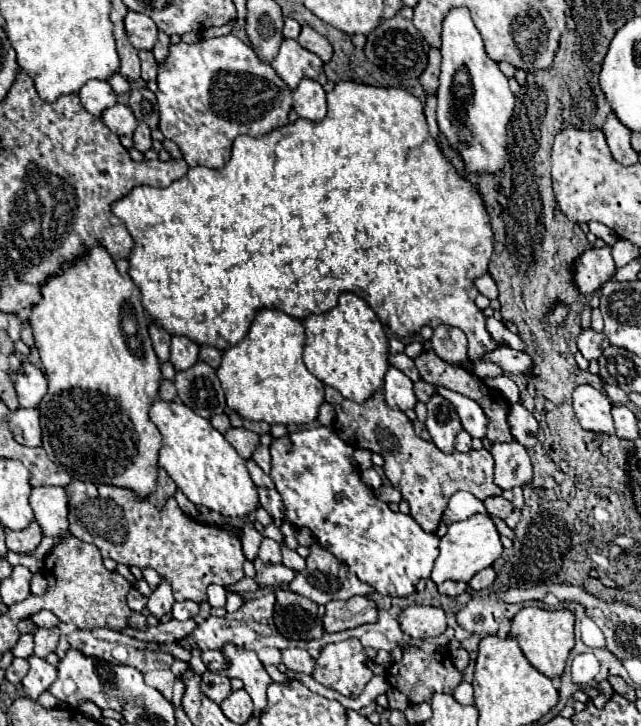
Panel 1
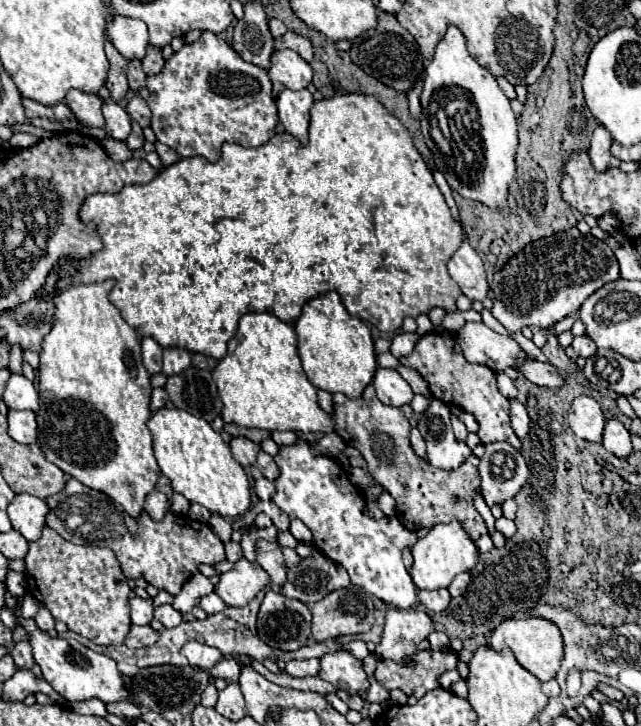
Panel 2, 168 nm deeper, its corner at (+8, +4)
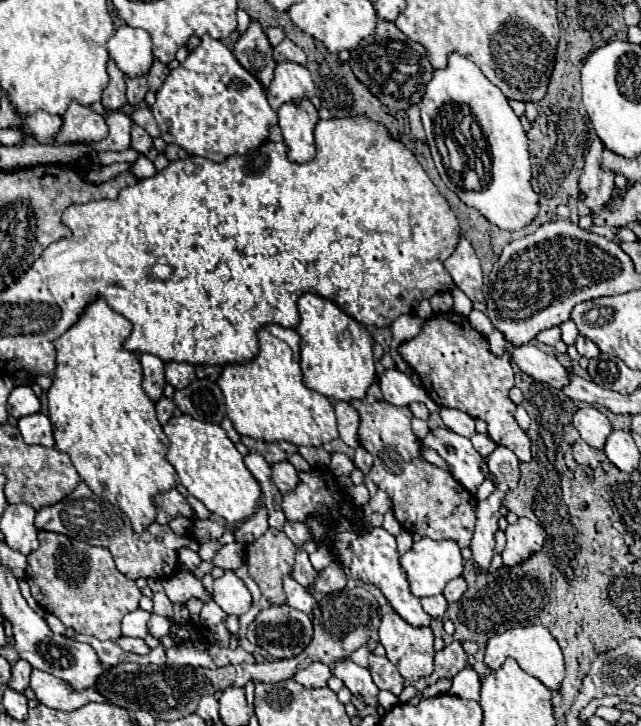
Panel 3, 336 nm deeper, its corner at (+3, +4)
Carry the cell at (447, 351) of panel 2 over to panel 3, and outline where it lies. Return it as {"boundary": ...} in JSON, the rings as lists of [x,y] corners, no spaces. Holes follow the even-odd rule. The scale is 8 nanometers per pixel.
{"boundary":[[[456,313],[434,315],[416,339],[398,347],[400,357],[416,371],[422,387],[440,407],[454,407],[470,417],[488,423],[488,435],[496,445],[504,445],[516,453],[520,461],[530,461],[530,439],[514,421],[516,405],[510,401],[508,391],[514,387],[514,373],[508,357],[494,357],[488,341],[470,327],[468,319]]]}

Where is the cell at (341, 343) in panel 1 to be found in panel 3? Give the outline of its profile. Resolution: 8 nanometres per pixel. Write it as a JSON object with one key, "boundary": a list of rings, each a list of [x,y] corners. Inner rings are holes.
{"boundary":[[[304,293],[298,299],[300,325],[296,331],[302,337],[300,367],[304,383],[320,395],[336,401],[364,399],[368,387],[376,379],[376,367],[372,357],[372,337],[362,323],[346,315],[334,301],[316,293]]]}

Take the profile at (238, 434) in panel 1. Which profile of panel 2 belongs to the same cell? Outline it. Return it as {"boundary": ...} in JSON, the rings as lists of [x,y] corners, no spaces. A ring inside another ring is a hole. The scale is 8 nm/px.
{"boundary":[[[235,437],[235,439],[231,439],[231,453],[233,453],[233,459],[235,459],[237,463],[241,463],[243,467],[255,465],[259,451],[261,451],[261,447],[255,445],[253,441],[245,439],[245,437]]]}

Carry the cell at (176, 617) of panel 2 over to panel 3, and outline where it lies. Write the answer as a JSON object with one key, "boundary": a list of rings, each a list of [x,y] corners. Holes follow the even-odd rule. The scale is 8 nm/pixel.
{"boundary":[[[152,613],[152,617],[150,617],[150,625],[148,625],[148,633],[152,633],[156,639],[162,639],[164,635],[168,635],[168,633],[170,633],[172,625],[174,625],[174,621],[172,621],[172,619]]]}

